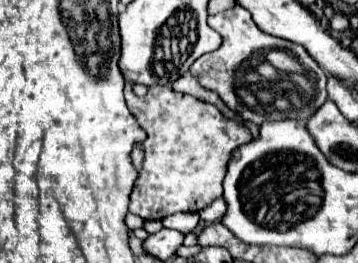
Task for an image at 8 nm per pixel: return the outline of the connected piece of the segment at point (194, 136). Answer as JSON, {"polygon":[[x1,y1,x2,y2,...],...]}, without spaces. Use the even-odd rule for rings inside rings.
{"polygon":[[127,84,125,98,127,108,147,132,147,138,139,144,143,148,143,164,131,192,129,212,143,220,163,220,175,212,199,212,219,198,231,152,253,140,249,128,225,118,217,106,173,92,169,86,151,86,145,98,139,98]]}

